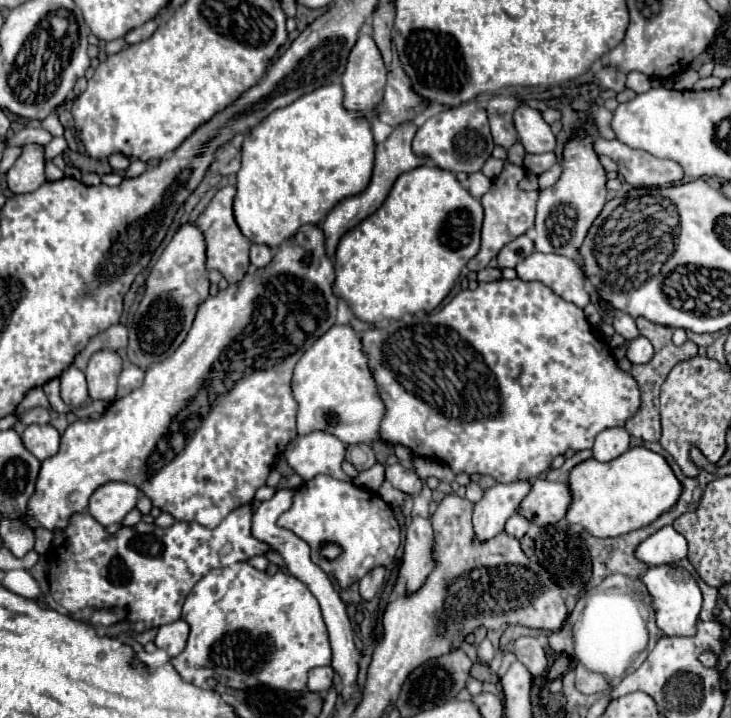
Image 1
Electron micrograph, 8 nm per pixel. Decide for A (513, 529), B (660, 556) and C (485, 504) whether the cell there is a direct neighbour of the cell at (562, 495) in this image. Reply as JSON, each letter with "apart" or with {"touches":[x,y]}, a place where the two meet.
{"A":{"touches":[526,517]},"B":"apart","C":{"touches":[524,497]}}

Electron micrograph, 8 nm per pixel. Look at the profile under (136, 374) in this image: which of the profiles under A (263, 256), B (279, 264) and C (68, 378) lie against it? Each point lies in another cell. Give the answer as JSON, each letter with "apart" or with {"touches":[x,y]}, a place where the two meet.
{"A":"apart","B":{"touches":[134,389]},"C":"apart"}

